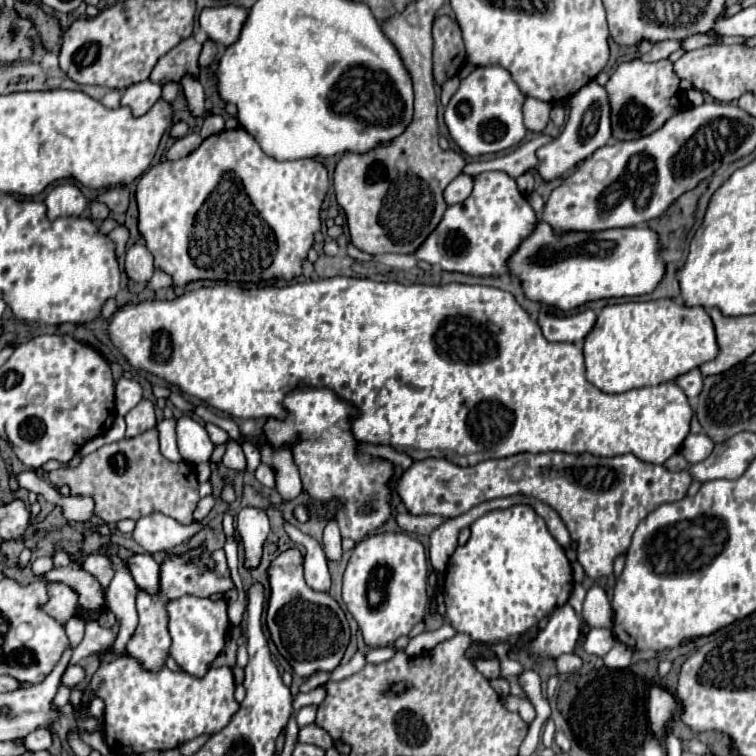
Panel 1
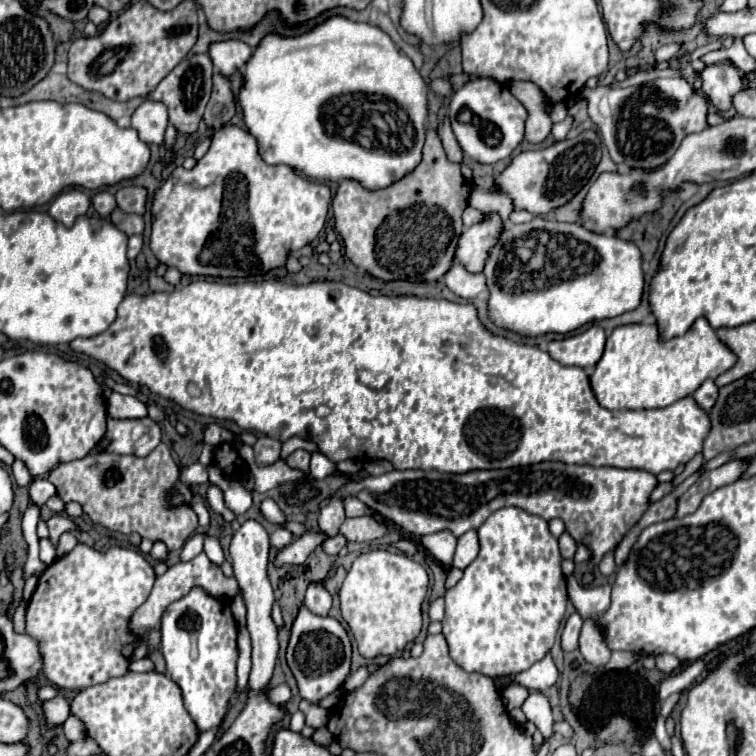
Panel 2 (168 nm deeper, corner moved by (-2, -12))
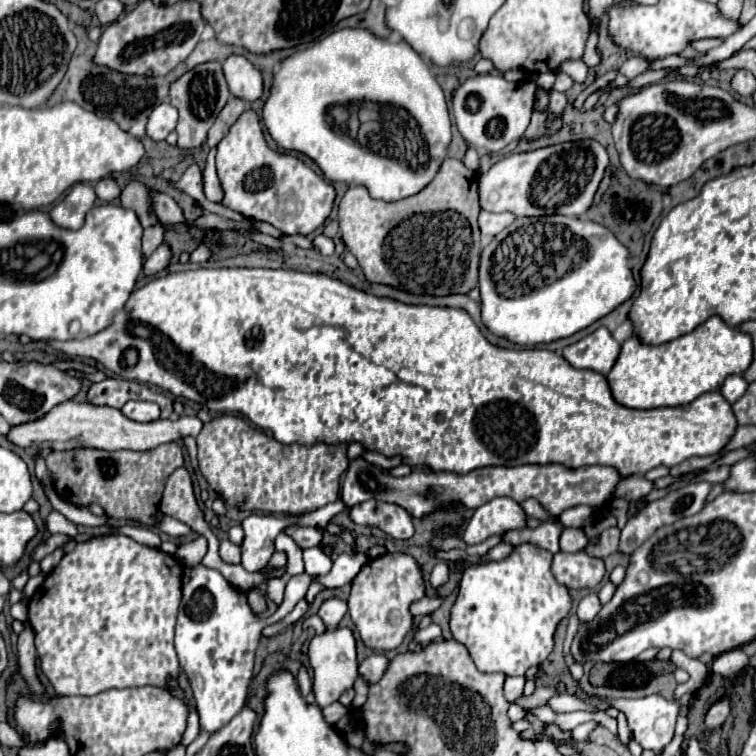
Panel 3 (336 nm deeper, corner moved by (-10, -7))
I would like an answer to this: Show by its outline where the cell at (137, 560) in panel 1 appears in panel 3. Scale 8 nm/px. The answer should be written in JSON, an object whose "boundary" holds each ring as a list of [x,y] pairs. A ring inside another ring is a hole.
{"boundary":[[[194,565],[194,579],[182,589],[174,646],[180,669],[190,679],[202,729],[214,733],[242,711],[254,669],[254,651],[264,627],[266,623],[254,615],[248,599],[218,571]]]}

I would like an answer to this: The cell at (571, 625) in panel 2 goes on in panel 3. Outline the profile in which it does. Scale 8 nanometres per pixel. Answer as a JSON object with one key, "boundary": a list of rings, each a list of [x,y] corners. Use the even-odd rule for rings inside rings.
{"boundary":[[[588,593],[588,595],[578,603],[578,619],[580,619],[582,623],[588,623],[588,621],[592,621],[592,619],[598,615],[600,609],[602,609],[602,603],[600,603],[598,595],[596,595],[596,593]]]}

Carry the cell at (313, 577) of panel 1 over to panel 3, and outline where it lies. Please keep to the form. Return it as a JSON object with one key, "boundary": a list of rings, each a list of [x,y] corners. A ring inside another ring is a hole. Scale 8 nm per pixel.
{"boundary":[[[332,597],[332,599],[328,599],[328,601],[322,603],[318,615],[320,615],[320,619],[324,621],[324,625],[328,629],[336,629],[340,625],[342,617],[346,615],[346,611],[348,611],[346,603],[340,601],[340,599],[336,599],[336,597]]]}

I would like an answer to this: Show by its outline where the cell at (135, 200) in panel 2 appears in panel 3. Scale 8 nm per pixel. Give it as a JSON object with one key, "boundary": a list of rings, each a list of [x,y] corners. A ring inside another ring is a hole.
{"boundary":[[[152,193],[152,199],[154,199],[156,215],[158,215],[162,225],[176,225],[176,223],[184,223],[186,221],[182,209],[178,207],[178,203],[170,195]]]}

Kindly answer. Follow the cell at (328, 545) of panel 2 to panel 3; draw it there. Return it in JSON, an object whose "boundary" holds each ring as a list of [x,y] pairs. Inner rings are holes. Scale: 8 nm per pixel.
{"boundary":[[[288,525],[284,529],[284,533],[288,537],[294,539],[294,543],[302,549],[308,549],[308,547],[316,547],[320,545],[322,541],[322,531],[316,529],[316,527],[300,527],[300,525]]]}

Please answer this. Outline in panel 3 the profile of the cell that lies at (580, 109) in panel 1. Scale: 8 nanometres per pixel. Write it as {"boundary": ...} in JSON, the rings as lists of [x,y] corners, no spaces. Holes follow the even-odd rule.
{"boundary":[[[596,141],[560,143],[528,153],[514,153],[500,159],[488,173],[478,177],[480,207],[484,211],[510,211],[516,217],[554,213],[580,217],[590,209],[606,167],[608,153]]]}

